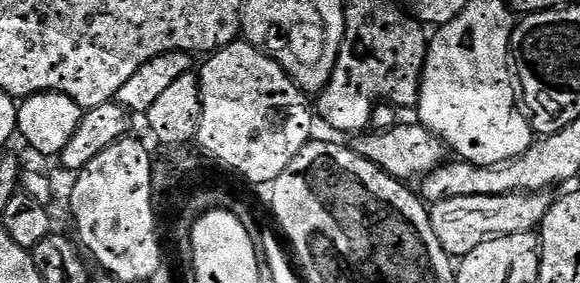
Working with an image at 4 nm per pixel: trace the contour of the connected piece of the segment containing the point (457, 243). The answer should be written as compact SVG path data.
M547 192L542 193L507 193L506 195L474 195L435 202L431 206L432 226L434 235L438 235L438 243L447 251L449 257L459 259L474 251L474 247L482 247L490 237L505 237L519 233L531 233L539 230L544 216L550 211L553 198Z

